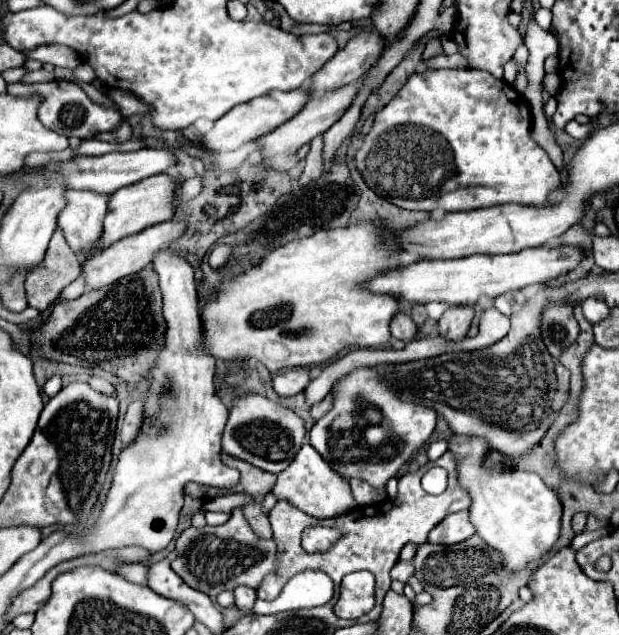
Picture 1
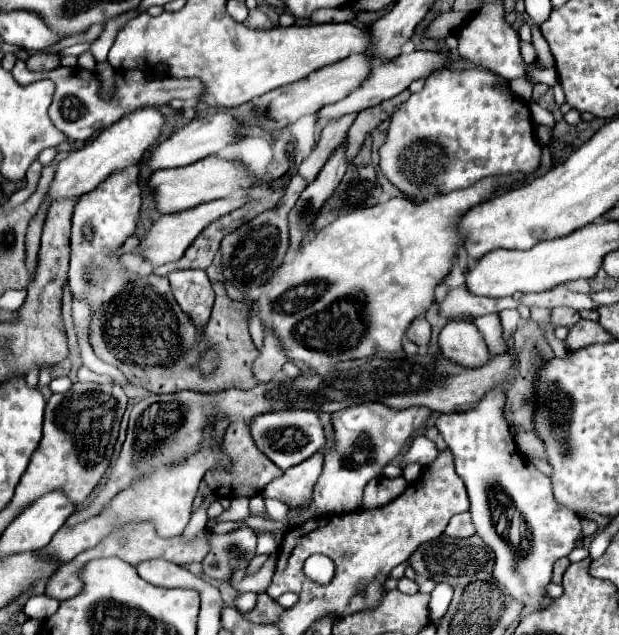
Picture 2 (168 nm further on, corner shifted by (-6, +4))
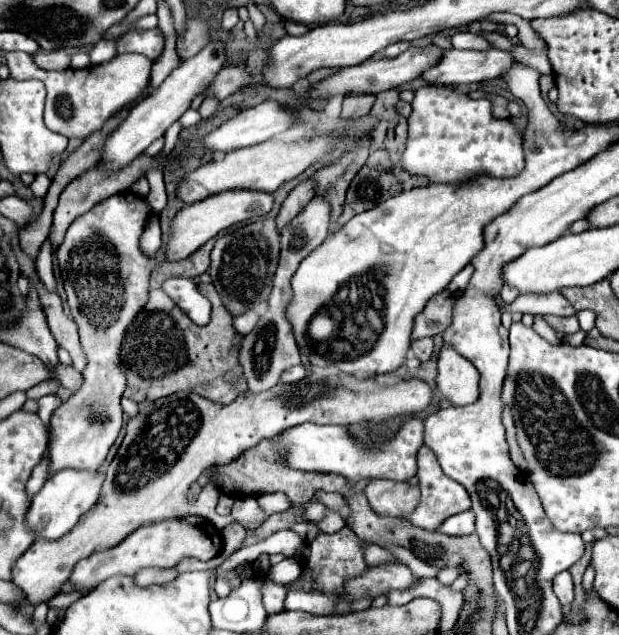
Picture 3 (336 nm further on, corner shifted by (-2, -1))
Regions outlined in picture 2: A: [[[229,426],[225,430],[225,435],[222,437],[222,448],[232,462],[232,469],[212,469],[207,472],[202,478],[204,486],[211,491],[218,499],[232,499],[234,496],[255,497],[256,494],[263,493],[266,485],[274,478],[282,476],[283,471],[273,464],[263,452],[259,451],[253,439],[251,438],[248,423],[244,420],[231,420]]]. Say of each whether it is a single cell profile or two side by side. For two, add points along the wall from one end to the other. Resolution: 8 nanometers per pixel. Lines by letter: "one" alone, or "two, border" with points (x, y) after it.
A: one

